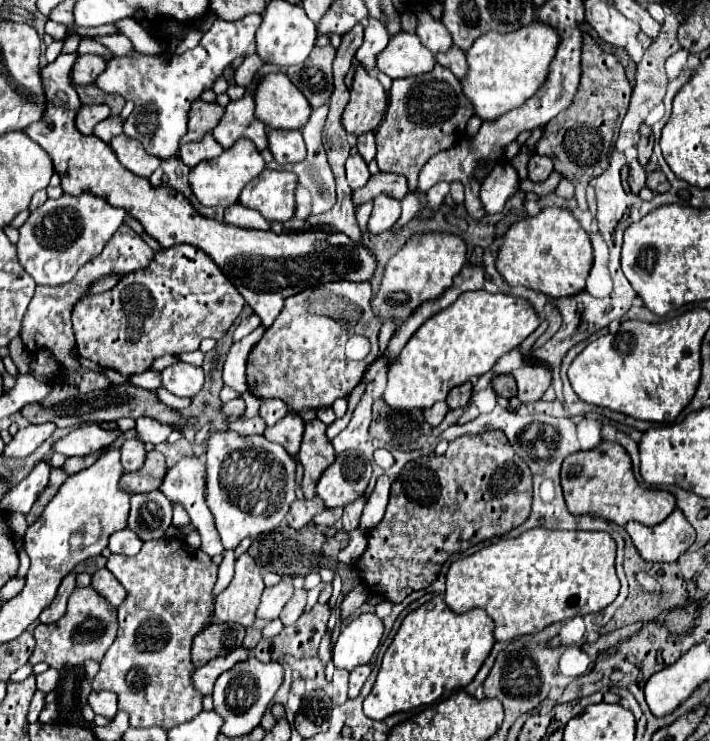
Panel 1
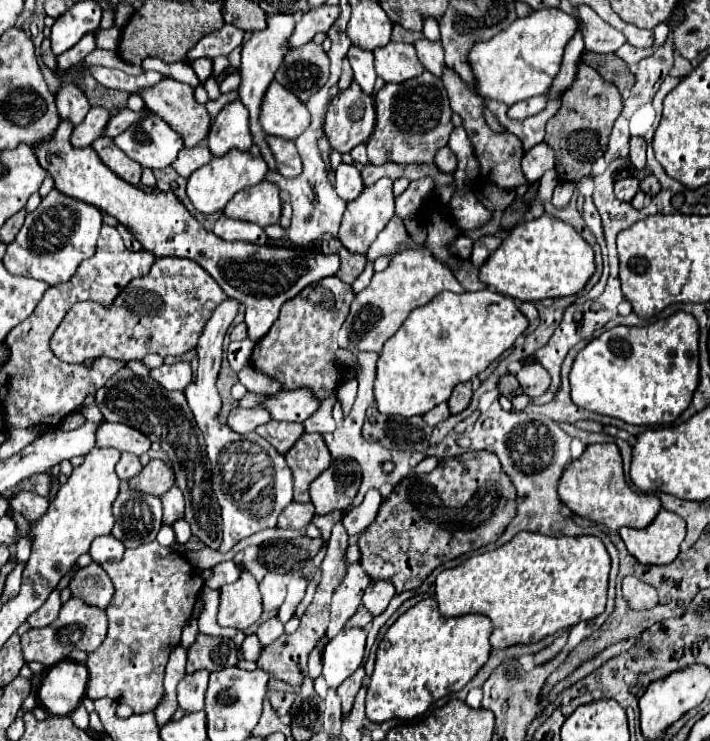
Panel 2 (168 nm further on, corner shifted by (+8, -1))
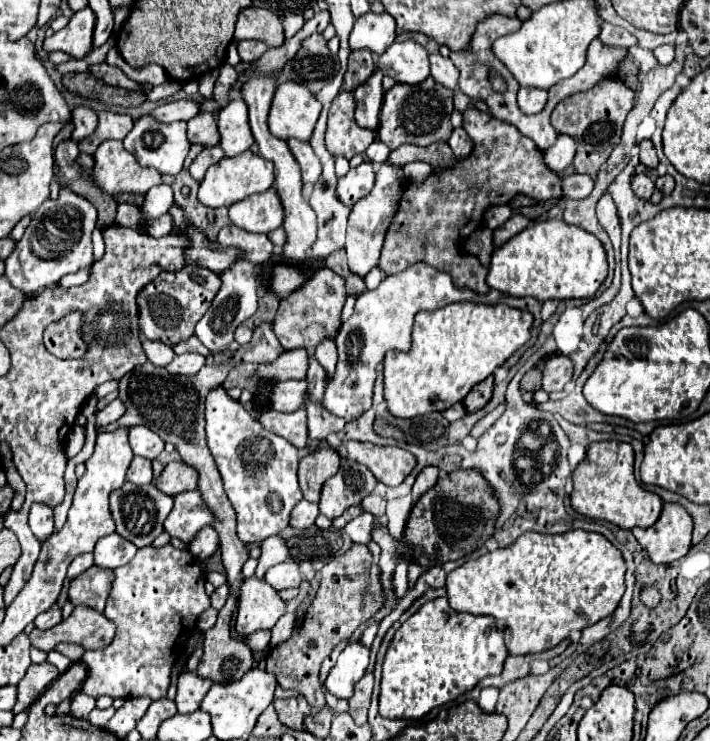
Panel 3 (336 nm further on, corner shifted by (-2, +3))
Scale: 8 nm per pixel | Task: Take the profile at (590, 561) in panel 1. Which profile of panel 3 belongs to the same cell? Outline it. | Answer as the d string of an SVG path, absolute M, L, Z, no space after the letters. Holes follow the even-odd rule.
M574 529L558 535L526 531L506 549L470 559L446 577L454 611L492 615L512 655L556 647L572 631L582 631L614 613L624 595L624 557L600 533Z

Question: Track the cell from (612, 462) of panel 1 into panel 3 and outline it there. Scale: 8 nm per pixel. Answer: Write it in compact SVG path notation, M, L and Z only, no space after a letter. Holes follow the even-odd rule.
M598 441L588 447L584 461L572 473L574 491L570 495L570 503L574 511L592 517L604 519L620 529L634 527L652 527L662 513L664 501L636 483L634 477L634 451L628 443L618 441Z

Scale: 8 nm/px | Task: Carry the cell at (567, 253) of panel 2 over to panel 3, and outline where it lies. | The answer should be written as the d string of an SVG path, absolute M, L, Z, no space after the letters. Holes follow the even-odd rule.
M546 219L528 225L508 243L492 253L486 283L500 293L514 297L548 299L590 299L608 273L606 251L598 237L564 219Z

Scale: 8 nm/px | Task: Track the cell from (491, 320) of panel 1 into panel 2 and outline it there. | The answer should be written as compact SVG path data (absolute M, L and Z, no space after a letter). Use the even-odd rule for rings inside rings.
M482 289L476 293L450 293L444 291L436 295L426 307L420 307L408 315L402 327L384 343L384 349L376 363L376 381L374 381L374 397L378 411L384 415L402 415L414 417L424 415L432 407L450 399L452 389L458 383L470 381L478 373L482 373L494 359L498 359L506 349L510 349L518 335L522 335L528 327L528 319L518 311L512 299Z

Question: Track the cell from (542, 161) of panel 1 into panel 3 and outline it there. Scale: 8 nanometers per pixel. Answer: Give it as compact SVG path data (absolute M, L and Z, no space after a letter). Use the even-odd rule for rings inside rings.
M558 135L556 143L544 151L544 163L554 173L560 173L572 165L574 151L576 151L574 139L570 139L568 135Z

